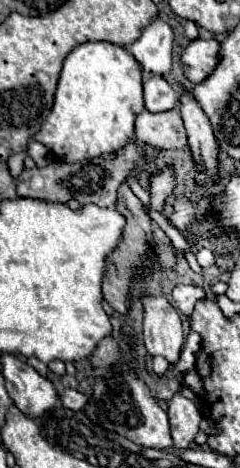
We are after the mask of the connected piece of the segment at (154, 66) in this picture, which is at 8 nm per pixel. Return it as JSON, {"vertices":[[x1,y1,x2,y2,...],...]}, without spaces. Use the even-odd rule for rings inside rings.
{"vertices":[[156,17,126,49,138,59,144,71,154,75,166,75,172,69,172,43,174,33,170,25]]}

